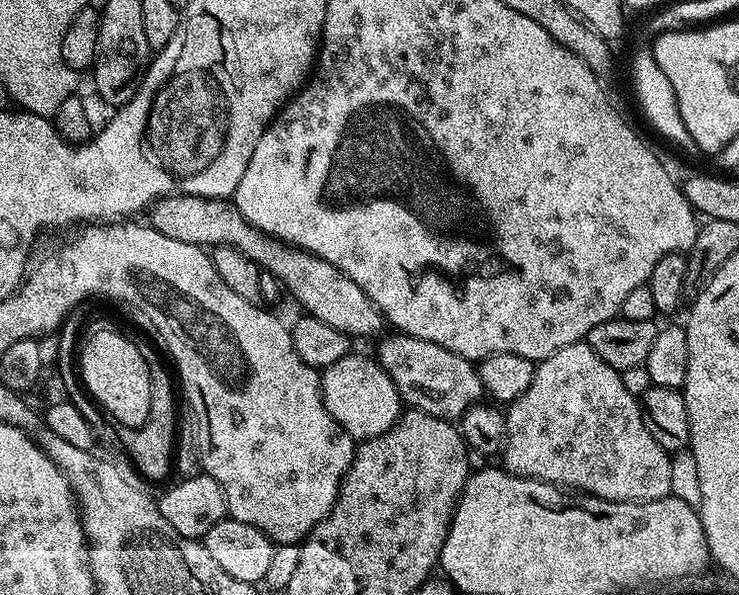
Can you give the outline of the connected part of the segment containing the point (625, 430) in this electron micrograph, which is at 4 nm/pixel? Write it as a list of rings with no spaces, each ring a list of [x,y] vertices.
[[[587,342],[562,346],[562,350],[554,350],[554,354],[539,361],[526,390],[507,405],[504,422],[502,468],[514,476],[547,480],[588,498],[613,500],[619,504],[641,504],[670,493],[672,456],[654,442],[654,436],[644,424],[639,399],[622,386],[619,372],[614,366],[606,366]]]

